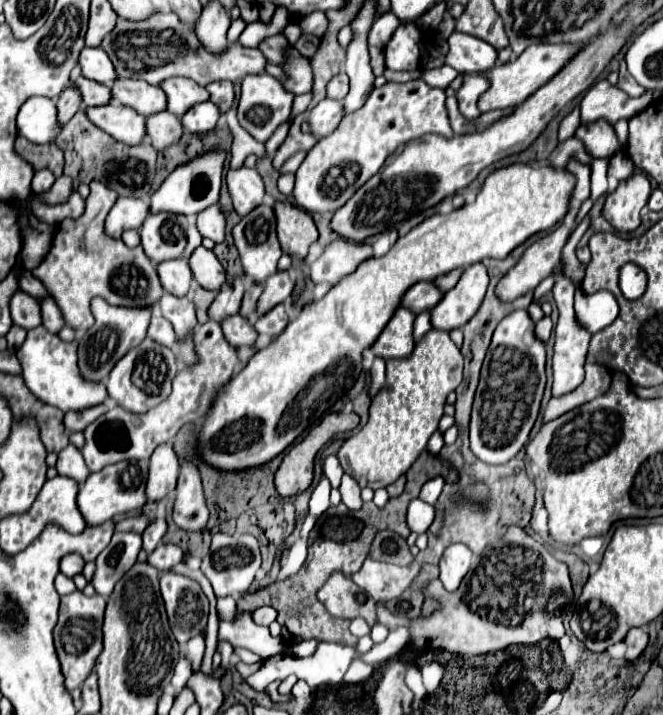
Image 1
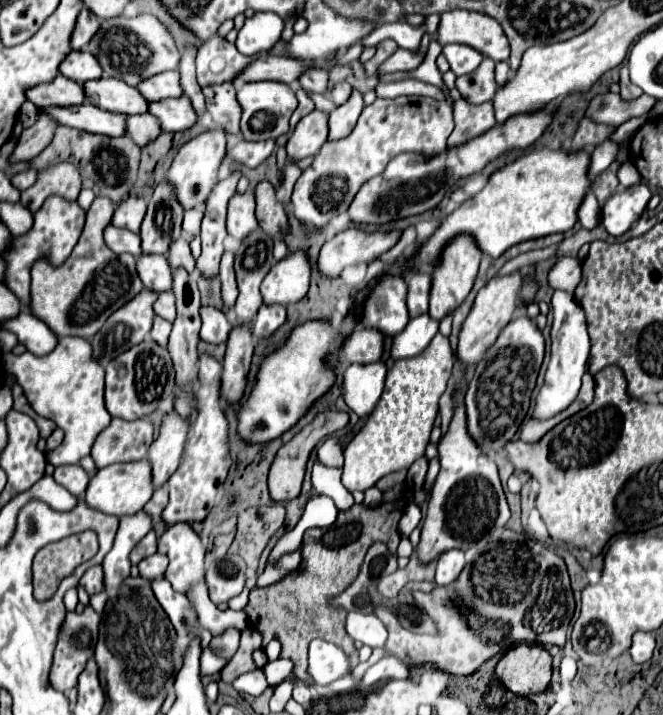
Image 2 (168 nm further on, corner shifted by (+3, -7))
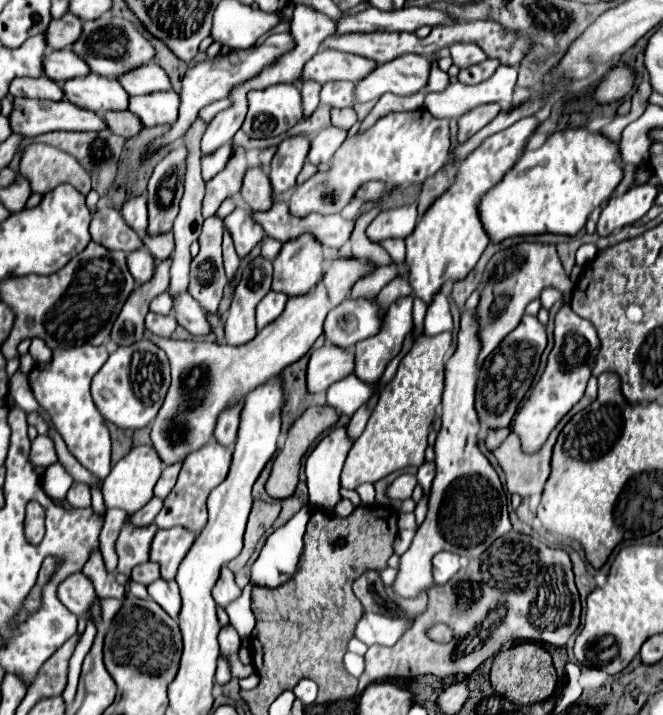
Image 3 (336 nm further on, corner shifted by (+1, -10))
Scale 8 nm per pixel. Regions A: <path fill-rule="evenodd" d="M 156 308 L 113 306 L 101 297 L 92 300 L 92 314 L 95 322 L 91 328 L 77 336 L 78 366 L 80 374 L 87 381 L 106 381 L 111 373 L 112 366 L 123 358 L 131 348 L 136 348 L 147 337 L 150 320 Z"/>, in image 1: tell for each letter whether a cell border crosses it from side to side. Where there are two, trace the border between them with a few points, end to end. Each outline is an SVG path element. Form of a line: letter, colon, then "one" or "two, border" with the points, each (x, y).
A: one

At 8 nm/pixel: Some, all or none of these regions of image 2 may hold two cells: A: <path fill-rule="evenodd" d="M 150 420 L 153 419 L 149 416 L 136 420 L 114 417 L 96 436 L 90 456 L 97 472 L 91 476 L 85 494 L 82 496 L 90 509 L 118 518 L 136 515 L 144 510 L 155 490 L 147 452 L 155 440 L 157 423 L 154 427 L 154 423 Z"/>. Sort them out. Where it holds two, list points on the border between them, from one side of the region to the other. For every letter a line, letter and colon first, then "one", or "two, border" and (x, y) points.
A: two, border (146, 458), (117, 462), (97, 470)

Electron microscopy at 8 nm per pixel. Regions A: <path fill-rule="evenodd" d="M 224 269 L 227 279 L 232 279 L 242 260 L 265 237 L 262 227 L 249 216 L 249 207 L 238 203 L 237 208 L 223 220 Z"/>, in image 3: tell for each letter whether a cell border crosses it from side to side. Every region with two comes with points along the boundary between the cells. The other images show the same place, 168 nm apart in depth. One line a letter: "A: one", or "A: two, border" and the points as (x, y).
A: two, border (224, 225), (231, 236), (235, 253), (241, 260)

